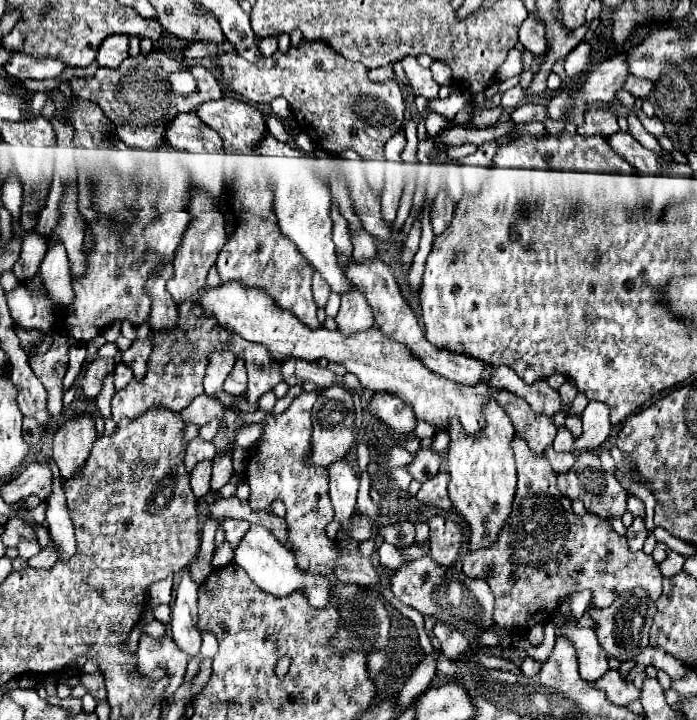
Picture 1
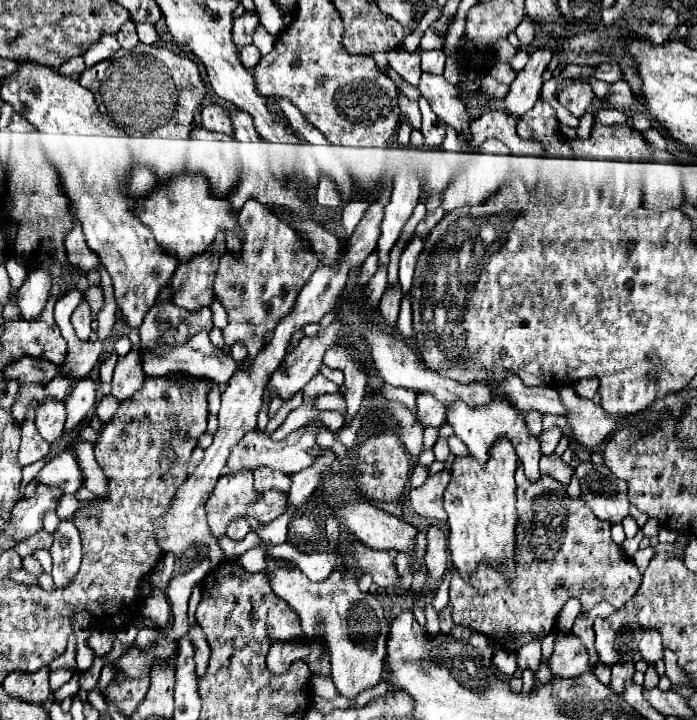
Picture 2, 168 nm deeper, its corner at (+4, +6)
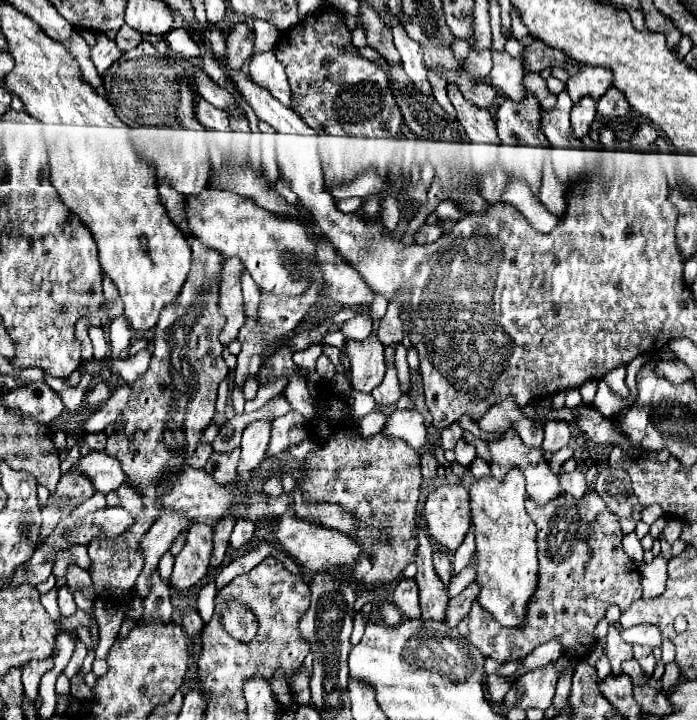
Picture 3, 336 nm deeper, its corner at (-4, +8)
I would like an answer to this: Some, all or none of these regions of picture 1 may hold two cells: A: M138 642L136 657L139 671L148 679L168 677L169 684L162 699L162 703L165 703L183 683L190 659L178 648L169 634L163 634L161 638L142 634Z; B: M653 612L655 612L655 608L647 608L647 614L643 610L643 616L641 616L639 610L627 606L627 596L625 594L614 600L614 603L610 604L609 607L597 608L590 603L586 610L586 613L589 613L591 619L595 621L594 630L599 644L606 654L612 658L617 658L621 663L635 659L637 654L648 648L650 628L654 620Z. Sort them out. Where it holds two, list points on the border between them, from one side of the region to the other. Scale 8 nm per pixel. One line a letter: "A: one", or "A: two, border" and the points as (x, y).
A: one
B: one

